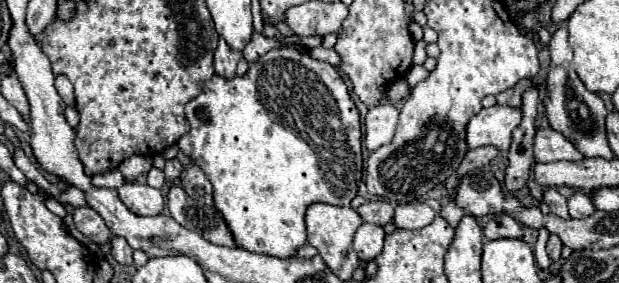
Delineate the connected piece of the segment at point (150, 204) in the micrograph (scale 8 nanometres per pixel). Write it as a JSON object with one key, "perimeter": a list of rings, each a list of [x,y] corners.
{"perimeter":[[[126,180],[118,188],[118,196],[126,204],[128,210],[132,210],[134,214],[140,214],[140,216],[154,216],[154,214],[160,214],[164,208],[164,198],[162,198],[160,190],[156,190],[148,184]]]}

